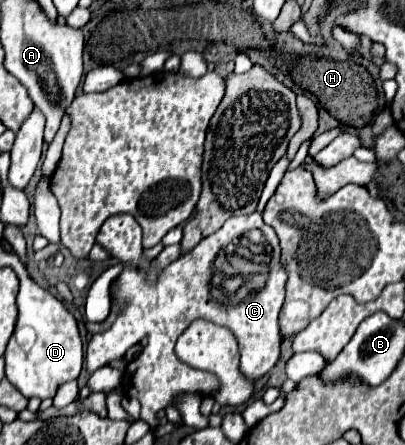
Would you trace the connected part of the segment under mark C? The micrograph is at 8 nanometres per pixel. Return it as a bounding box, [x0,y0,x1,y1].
[87,211,287,429]

